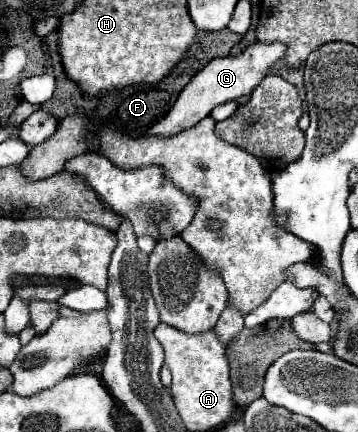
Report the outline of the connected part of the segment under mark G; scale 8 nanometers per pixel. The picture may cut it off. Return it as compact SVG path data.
M255 42L251 44L245 52L241 52L239 56L227 56L227 58L215 58L213 62L209 62L195 78L193 82L189 82L179 98L175 100L173 108L155 124L151 126L151 130L147 132L149 136L159 136L159 138L167 138L167 136L175 136L181 130L193 128L197 122L201 122L203 118L207 118L211 114L211 110L219 104L225 104L229 100L237 100L241 96L249 96L257 84L261 82L261 78L267 74L267 70L279 62L285 54L285 46L279 42L273 44L263 44L263 42Z

